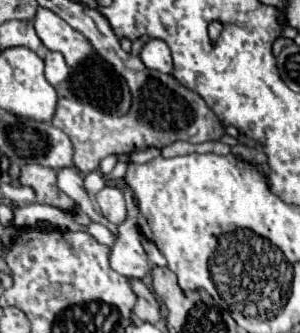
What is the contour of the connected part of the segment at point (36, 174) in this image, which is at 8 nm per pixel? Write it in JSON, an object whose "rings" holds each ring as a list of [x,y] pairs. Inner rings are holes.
{"rings":[[[25,164],[21,168],[21,184],[31,186],[37,194],[37,202],[51,204],[61,210],[75,210],[75,202],[57,188],[57,172],[39,164]]]}

